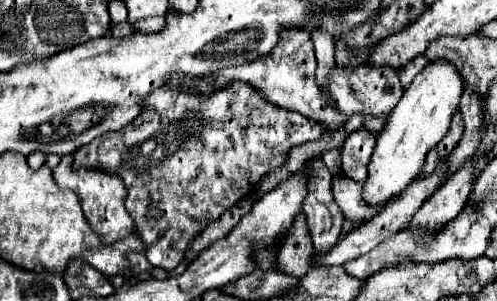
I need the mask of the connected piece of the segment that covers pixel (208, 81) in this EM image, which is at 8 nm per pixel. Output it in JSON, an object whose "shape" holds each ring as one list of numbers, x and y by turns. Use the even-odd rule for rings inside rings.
{"shape":[[286,28,278,34,278,44,274,46,274,50,270,54,266,54,246,66,224,68,224,70,218,70,212,74,202,74,202,76,194,76,194,74,186,74,186,72,172,72,168,78,170,82,166,82,166,86,170,86,170,88,184,86,188,92,208,96,210,92,228,88,232,82,246,82,254,90,258,90,264,100,268,100,274,106,300,112,302,116,306,116,310,120,326,122,326,126,342,128,348,118,342,118,342,114,338,114,338,110,334,106,330,106,328,98,320,92,320,88,316,84,314,72,316,72,316,58,314,58,314,46,310,40,310,32,304,28]]}

